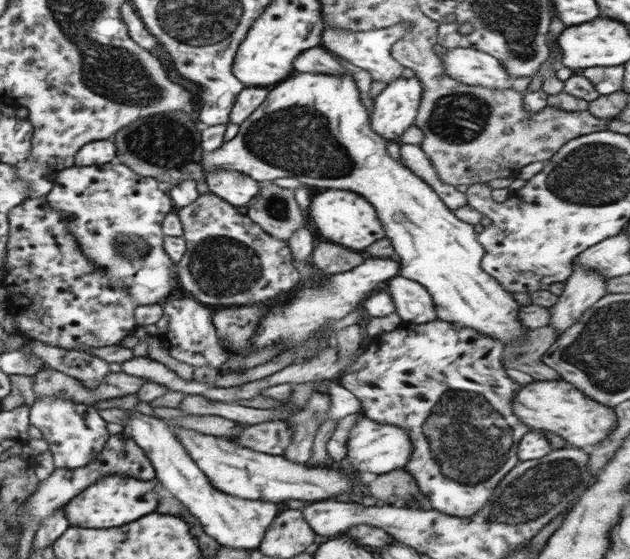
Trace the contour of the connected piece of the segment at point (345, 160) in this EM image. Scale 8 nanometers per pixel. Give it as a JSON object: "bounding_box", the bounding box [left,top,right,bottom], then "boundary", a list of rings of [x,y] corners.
{"bounding_box":[201,72,530,346],"boundary":[[[300,72],[276,88],[272,86],[264,102],[239,124],[236,136],[220,148],[204,153],[201,165],[204,174],[214,169],[235,170],[261,183],[286,177],[317,188],[345,189],[346,184],[350,184],[350,192],[359,193],[375,208],[386,237],[400,257],[400,276],[427,288],[438,319],[483,332],[502,341],[504,346],[522,344],[530,330],[519,321],[517,312],[522,307],[515,302],[512,293],[482,269],[485,249],[478,243],[473,224],[460,220],[427,182],[393,159],[387,151],[387,143],[383,136],[372,130],[371,114],[364,107],[360,91],[350,74],[334,76]]]}

